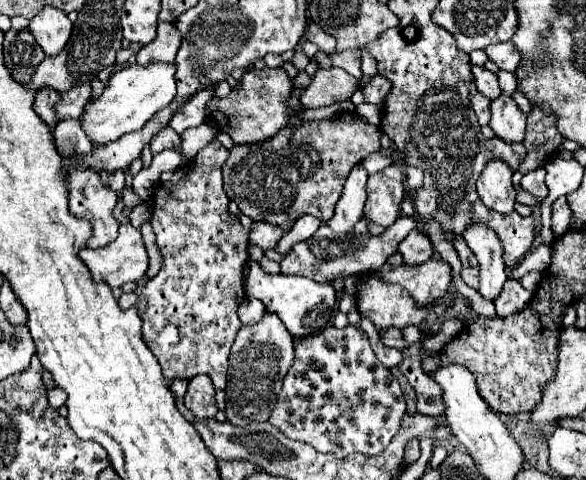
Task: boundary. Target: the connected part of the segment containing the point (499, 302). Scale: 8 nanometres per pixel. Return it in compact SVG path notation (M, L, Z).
M508 278L506 284L502 286L502 292L494 300L496 314L498 316L506 316L506 314L518 312L518 310L522 310L530 302L530 298L532 298L532 292L524 290L518 280Z

